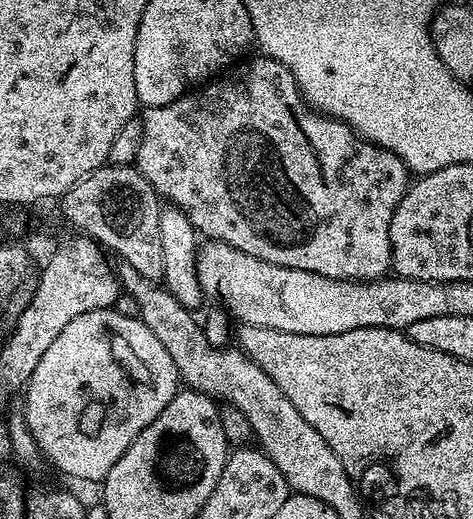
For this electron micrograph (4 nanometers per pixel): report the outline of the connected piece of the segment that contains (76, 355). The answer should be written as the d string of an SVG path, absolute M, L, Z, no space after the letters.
M114 308L86 311L86 315L78 315L78 319L70 319L70 323L66 323L66 327L62 327L58 339L54 339L54 343L50 343L46 355L42 355L42 359L38 359L38 367L34 367L34 375L30 375L27 386L22 393L22 398L24 397L22 412L30 427L30 435L34 435L41 454L45 458L49 457L68 477L77 477L80 481L100 483L103 482L106 475L110 475L110 467L114 467L114 463L118 463L118 459L122 459L126 447L130 447L130 443L134 443L137 435L150 423L154 423L154 419L158 419L162 407L166 407L166 403L170 403L170 399L174 399L180 384L181 379L174 367L174 359L170 359L166 347L162 347L162 343L158 343L154 331L150 331L150 327L141 323L139 316L120 315Z

